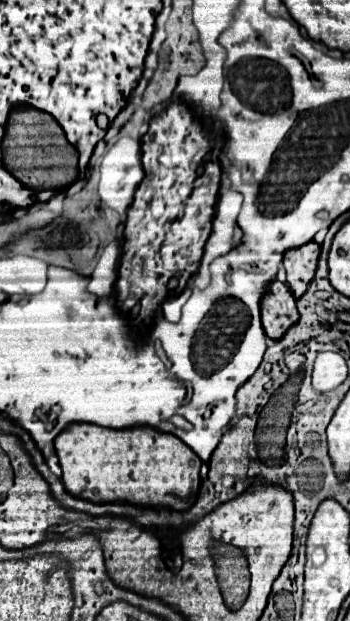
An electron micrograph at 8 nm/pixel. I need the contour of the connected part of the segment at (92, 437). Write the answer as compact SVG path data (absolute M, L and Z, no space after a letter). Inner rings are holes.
M70 424L54 440L56 454L62 466L62 482L78 498L92 502L132 502L144 506L168 506L174 510L186 510L198 496L200 488L200 468L202 460L174 434L160 432L152 426L134 426L134 428L104 428L96 424Z

